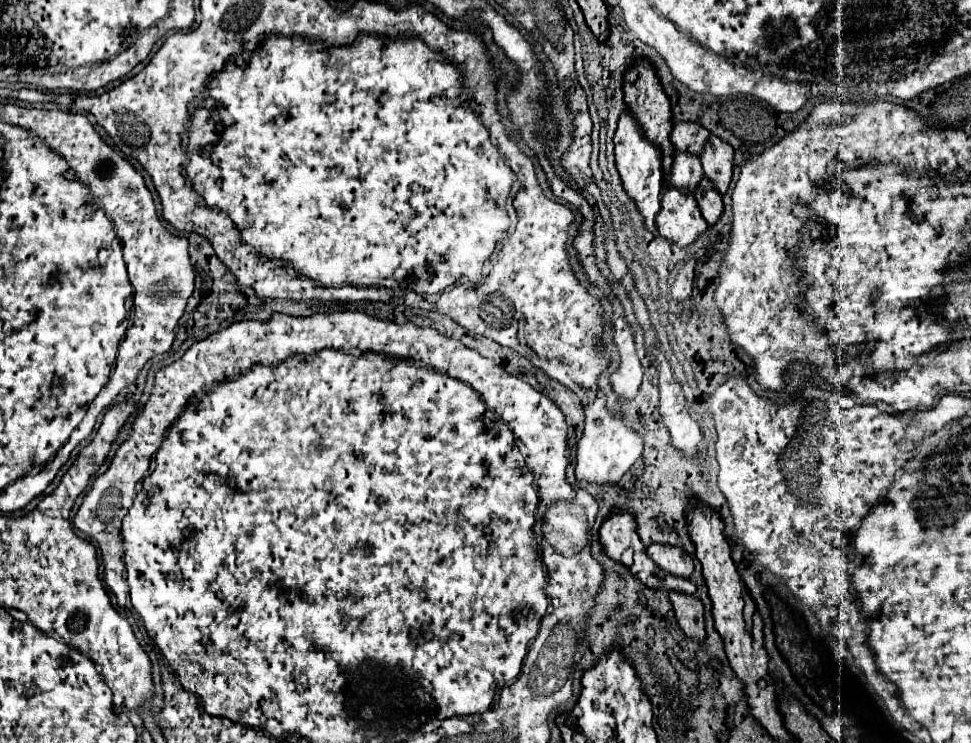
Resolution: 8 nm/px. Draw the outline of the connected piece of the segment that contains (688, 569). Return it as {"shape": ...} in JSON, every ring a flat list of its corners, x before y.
{"shape":[[653,543,647,547,647,555,667,573,675,573,679,577,691,577,693,573,693,559,681,547]]}

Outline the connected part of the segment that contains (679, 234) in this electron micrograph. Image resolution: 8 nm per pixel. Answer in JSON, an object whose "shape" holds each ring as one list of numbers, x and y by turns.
{"shape":[[673,185,661,193,661,209,655,223,659,233,679,247,693,243,697,235,701,235,701,231,707,227,707,221,703,219,693,193,677,189]]}

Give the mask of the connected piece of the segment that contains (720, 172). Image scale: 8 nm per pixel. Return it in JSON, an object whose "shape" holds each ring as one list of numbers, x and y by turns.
{"shape":[[711,135,701,151,701,165,713,185,723,195,733,177,733,147,719,137]]}

